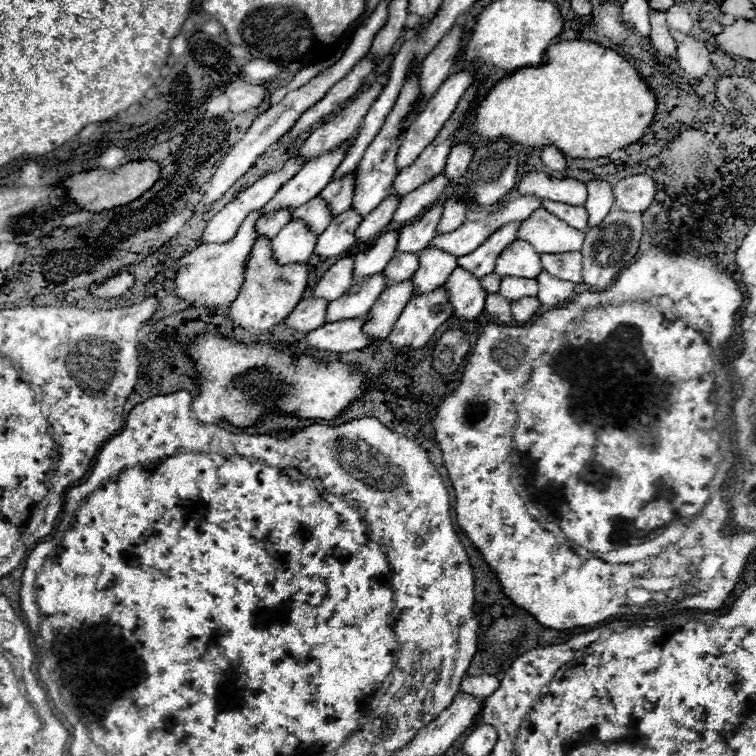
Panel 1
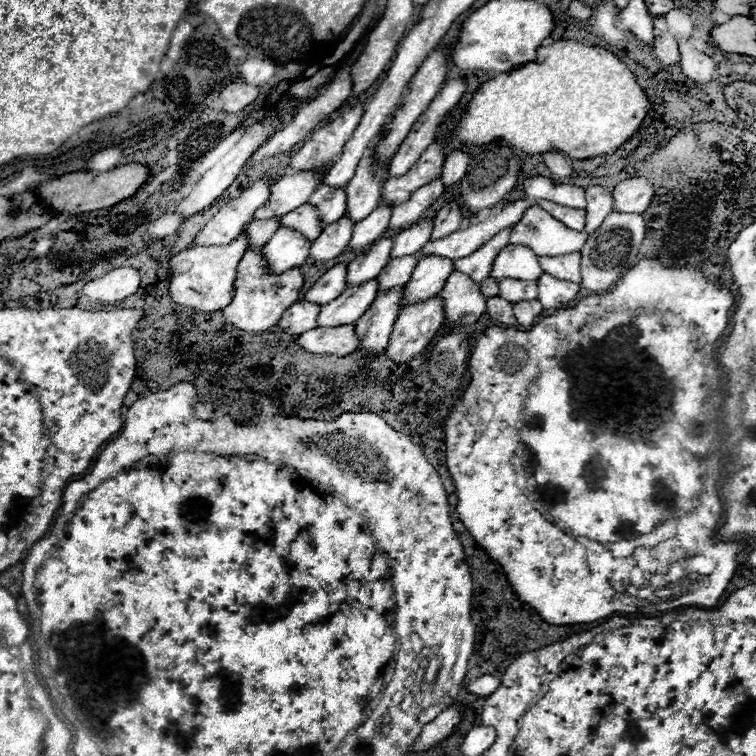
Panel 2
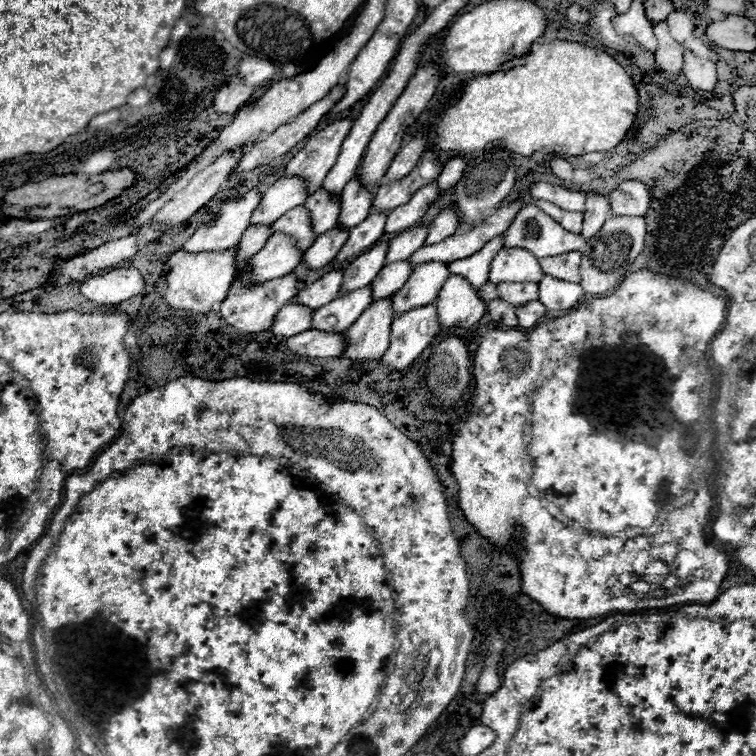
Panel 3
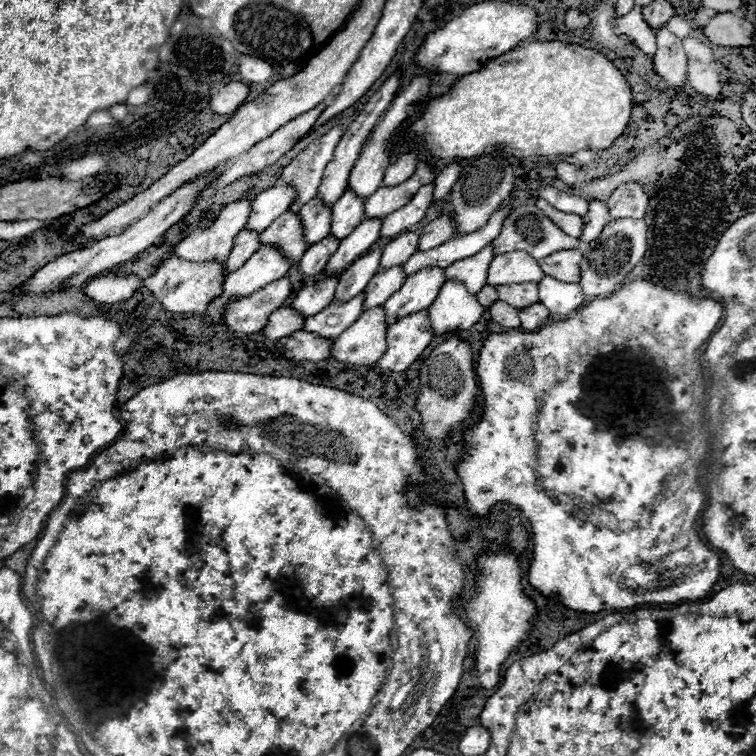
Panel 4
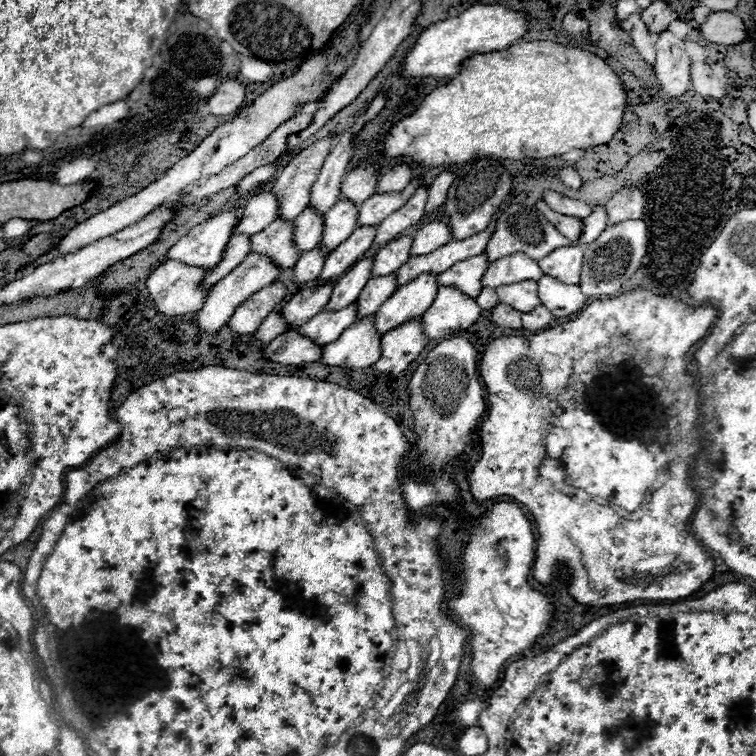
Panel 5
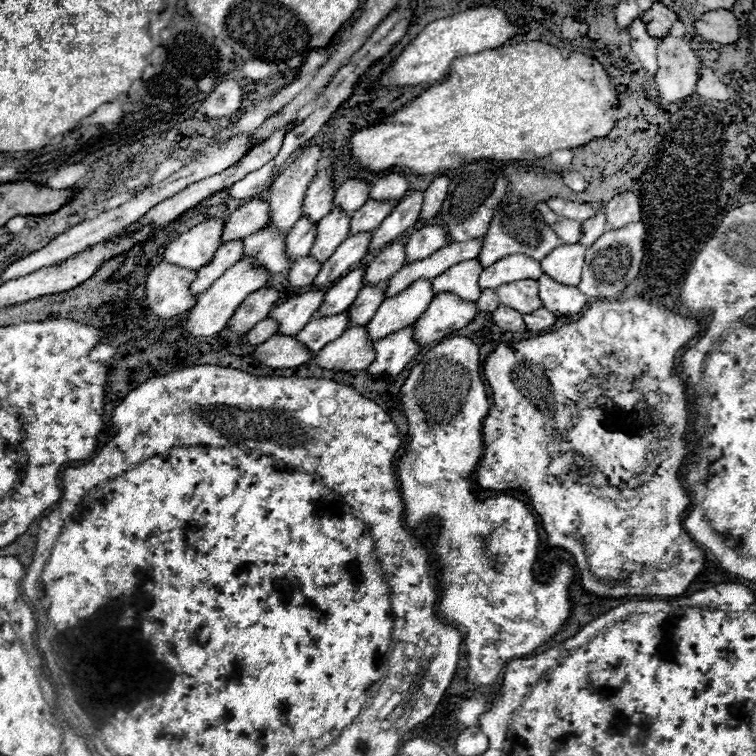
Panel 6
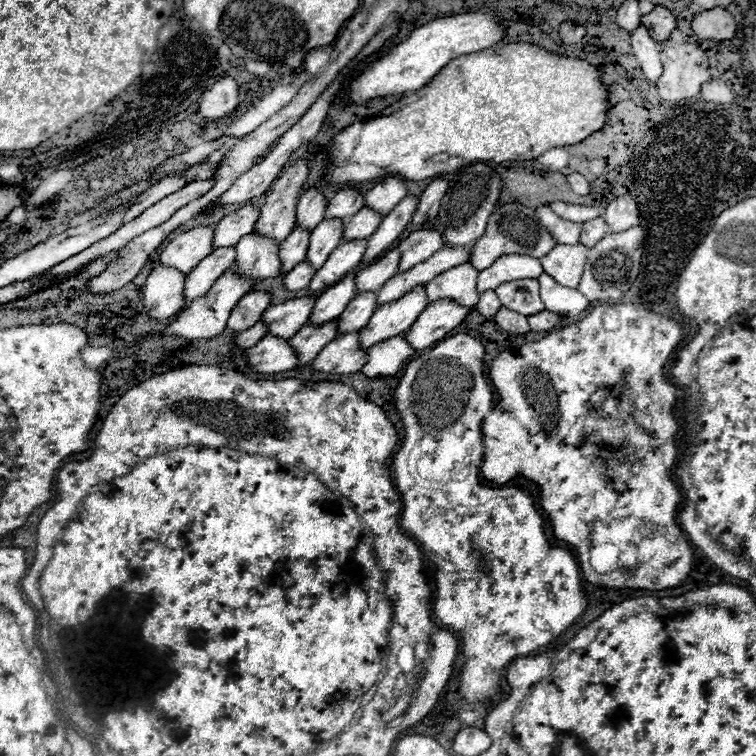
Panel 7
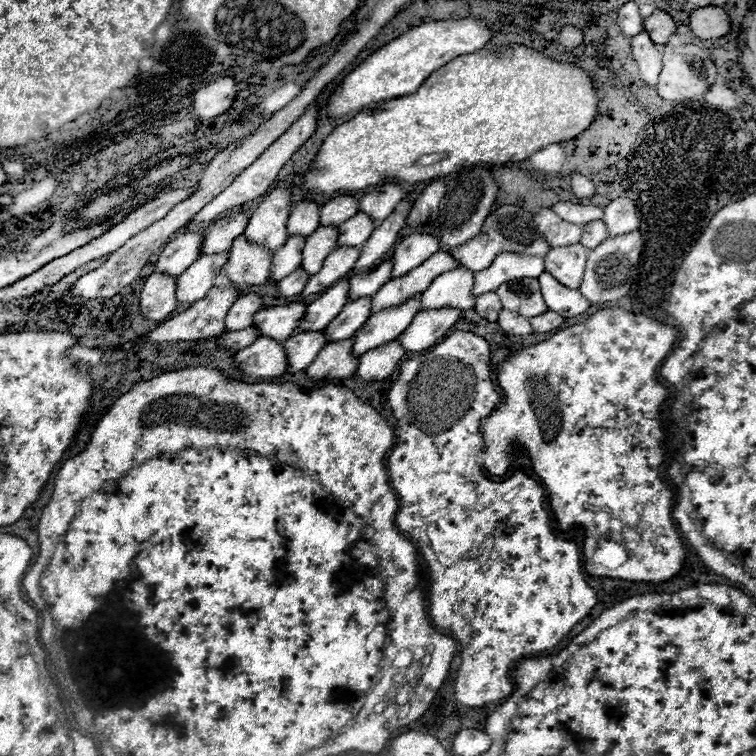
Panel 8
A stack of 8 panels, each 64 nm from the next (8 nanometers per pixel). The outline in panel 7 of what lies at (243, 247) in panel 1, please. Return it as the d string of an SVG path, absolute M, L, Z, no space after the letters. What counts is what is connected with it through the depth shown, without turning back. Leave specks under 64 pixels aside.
M156 266L144 286L144 304L152 318L166 320L176 316L182 308L186 308L184 298L184 282L186 274L176 268Z

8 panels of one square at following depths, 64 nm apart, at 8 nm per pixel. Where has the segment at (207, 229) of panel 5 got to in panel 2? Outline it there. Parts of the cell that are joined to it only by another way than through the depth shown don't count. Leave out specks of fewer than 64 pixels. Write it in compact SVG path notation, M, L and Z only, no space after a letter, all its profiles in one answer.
M262 178L246 188L238 198L226 202L194 238L194 246L222 246L238 238L238 234L252 222L254 212L270 198L274 182L274 178Z

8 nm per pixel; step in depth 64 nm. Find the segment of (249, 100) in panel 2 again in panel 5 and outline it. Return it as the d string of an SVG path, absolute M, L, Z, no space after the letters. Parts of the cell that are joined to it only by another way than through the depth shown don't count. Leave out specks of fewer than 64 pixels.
M238 80L224 82L208 100L208 110L214 116L228 116L234 114L246 98L246 88Z

